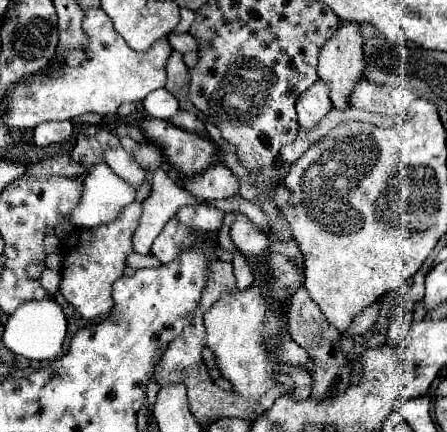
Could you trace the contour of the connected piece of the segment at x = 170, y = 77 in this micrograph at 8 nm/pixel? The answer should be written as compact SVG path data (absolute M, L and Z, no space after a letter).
M171 52L169 60L167 60L167 84L165 84L165 88L171 94L177 94L187 82L189 82L189 70L183 62L183 54Z

